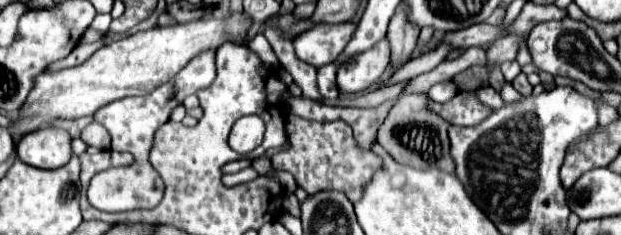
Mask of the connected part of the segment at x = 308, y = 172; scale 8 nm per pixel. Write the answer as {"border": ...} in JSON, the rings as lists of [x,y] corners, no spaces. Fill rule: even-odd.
{"border":[[[289,115],[285,129],[291,139],[291,149],[273,155],[273,167],[289,171],[295,177],[297,185],[303,187],[307,193],[317,193],[317,189],[339,189],[347,193],[347,197],[355,203],[361,197],[363,185],[381,165],[381,159],[375,153],[363,151],[355,145],[351,127],[345,121],[321,123],[321,121],[309,121],[297,115]],[[327,151],[335,151],[335,153],[327,153]]]}

